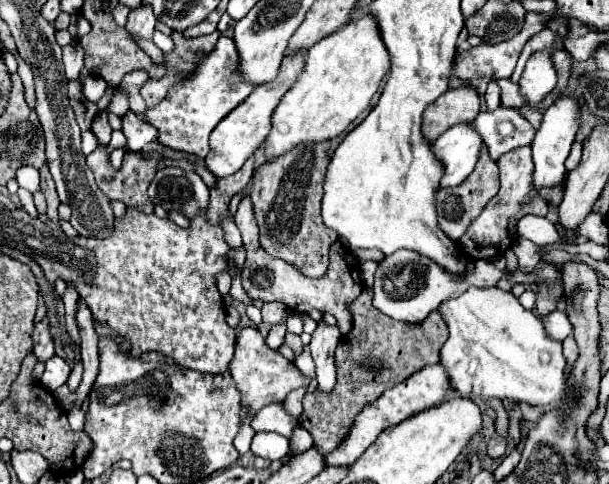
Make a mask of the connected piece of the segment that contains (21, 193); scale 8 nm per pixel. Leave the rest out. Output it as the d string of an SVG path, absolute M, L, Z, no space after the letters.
M18 189L17 195L19 196L22 207L25 211L31 216L37 218L39 213L34 205L33 196L32 194L27 191L26 189Z

